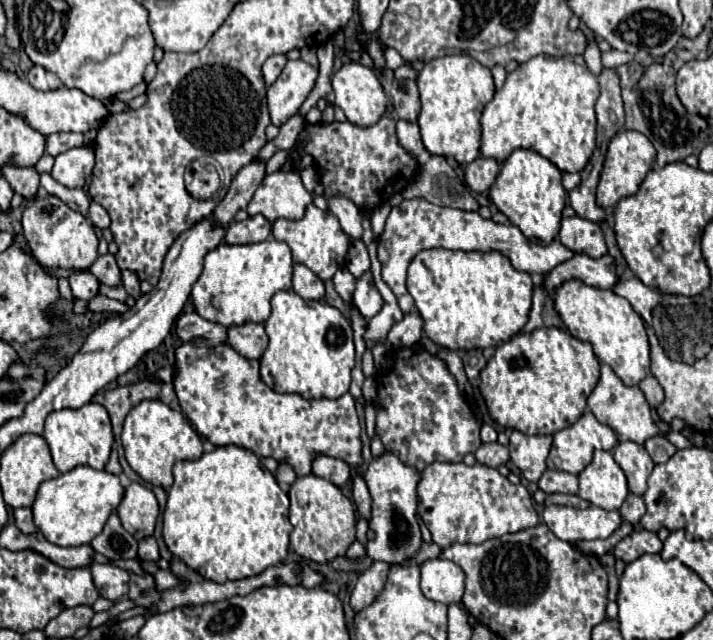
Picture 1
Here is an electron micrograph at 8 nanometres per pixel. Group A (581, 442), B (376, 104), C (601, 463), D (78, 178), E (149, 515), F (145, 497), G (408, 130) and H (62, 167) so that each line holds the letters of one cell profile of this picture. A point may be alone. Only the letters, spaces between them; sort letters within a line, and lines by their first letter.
A
B
C
D H
E F
G

